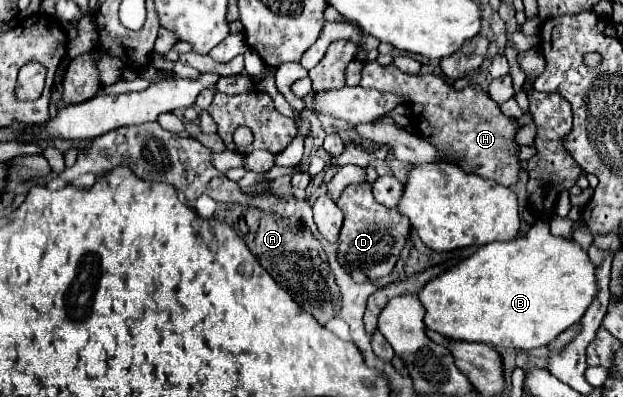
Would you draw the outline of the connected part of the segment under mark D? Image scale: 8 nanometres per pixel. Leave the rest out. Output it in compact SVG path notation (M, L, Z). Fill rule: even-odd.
M369 182L345 186L335 204L345 214L345 222L339 236L339 260L343 268L347 272L361 270L371 280L387 276L393 270L409 238L409 220L397 208L387 208L375 202Z

